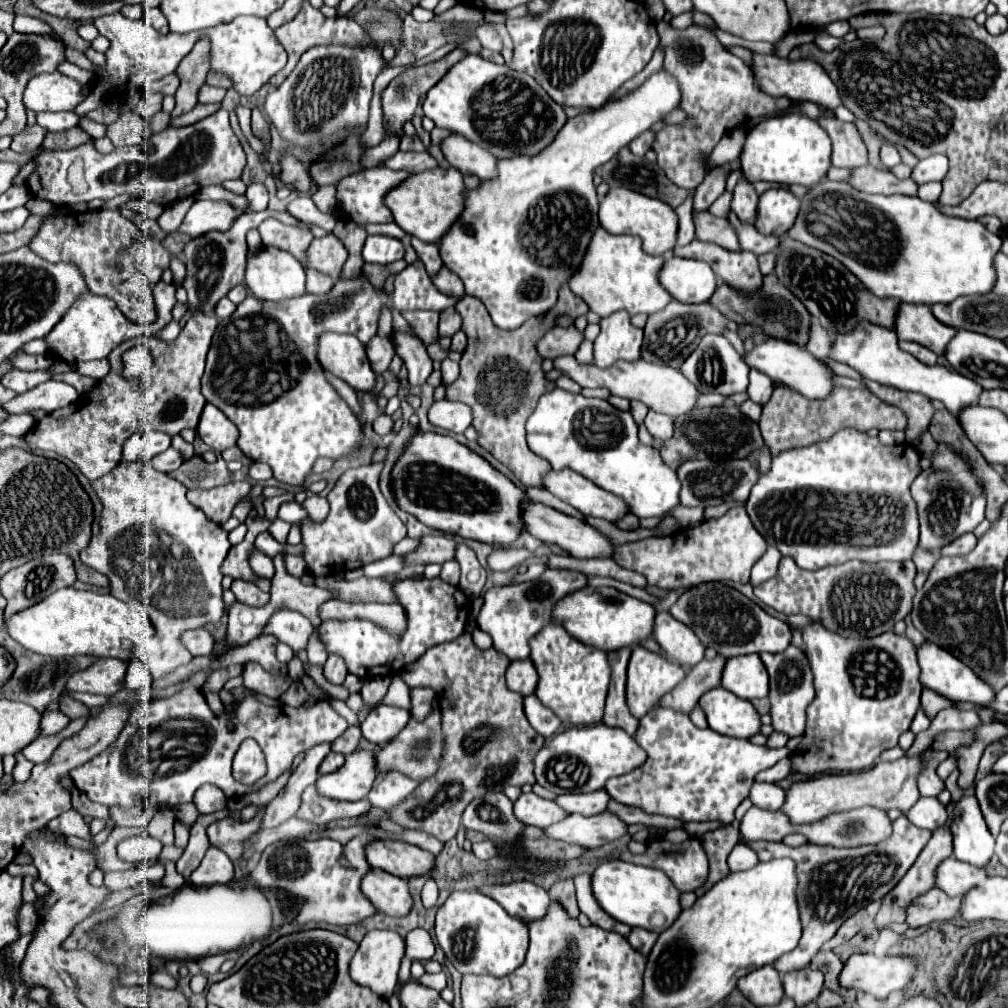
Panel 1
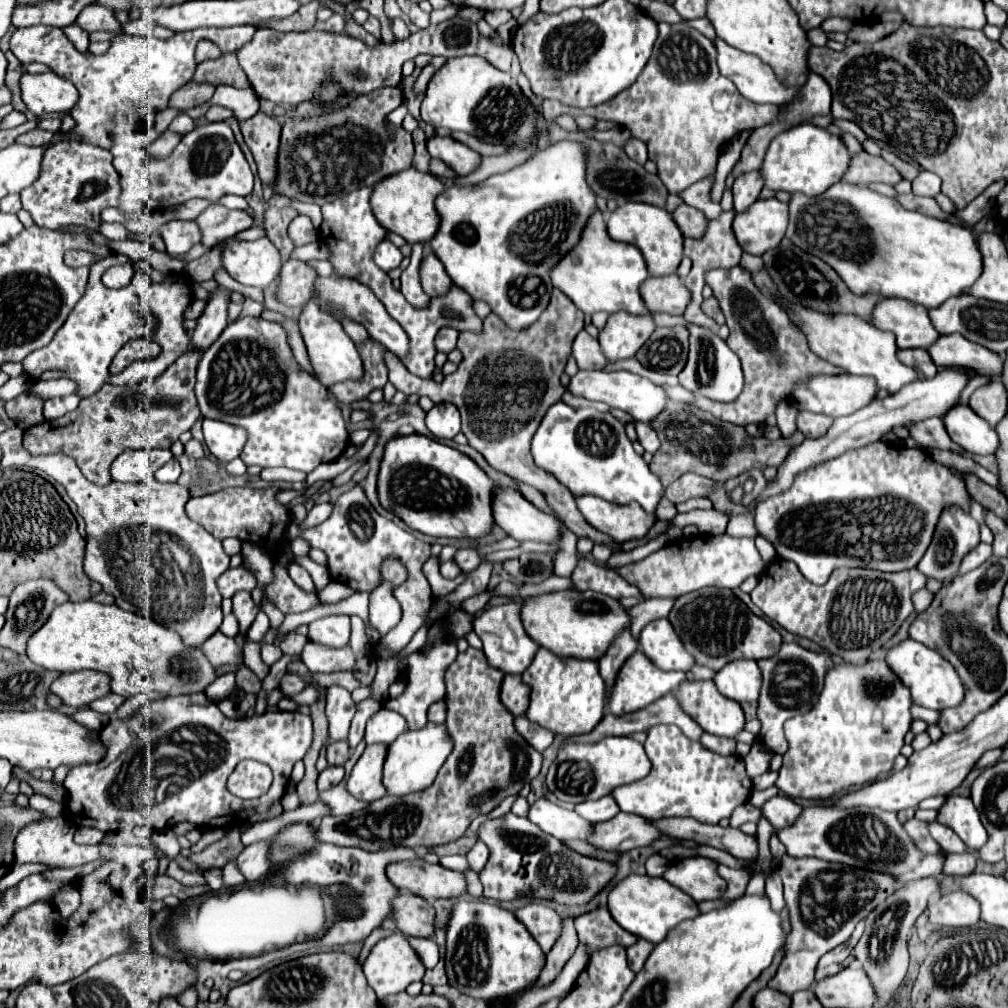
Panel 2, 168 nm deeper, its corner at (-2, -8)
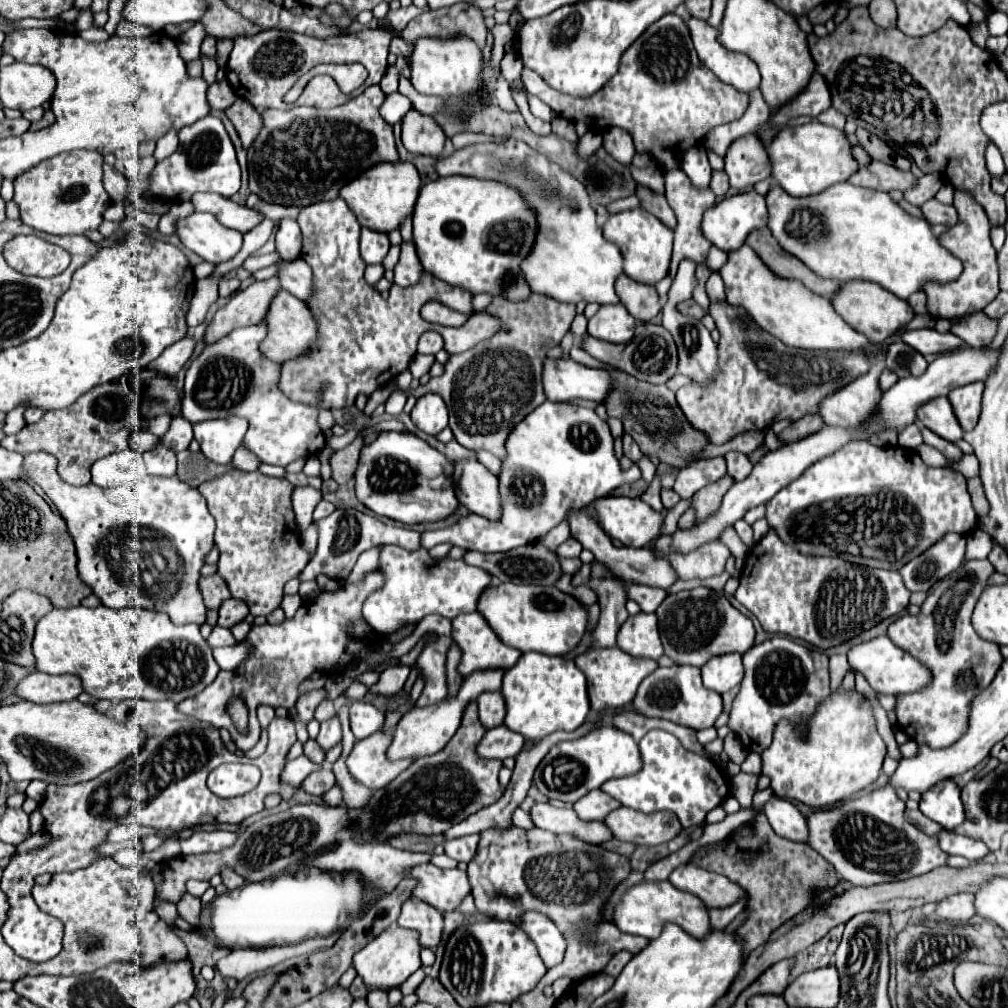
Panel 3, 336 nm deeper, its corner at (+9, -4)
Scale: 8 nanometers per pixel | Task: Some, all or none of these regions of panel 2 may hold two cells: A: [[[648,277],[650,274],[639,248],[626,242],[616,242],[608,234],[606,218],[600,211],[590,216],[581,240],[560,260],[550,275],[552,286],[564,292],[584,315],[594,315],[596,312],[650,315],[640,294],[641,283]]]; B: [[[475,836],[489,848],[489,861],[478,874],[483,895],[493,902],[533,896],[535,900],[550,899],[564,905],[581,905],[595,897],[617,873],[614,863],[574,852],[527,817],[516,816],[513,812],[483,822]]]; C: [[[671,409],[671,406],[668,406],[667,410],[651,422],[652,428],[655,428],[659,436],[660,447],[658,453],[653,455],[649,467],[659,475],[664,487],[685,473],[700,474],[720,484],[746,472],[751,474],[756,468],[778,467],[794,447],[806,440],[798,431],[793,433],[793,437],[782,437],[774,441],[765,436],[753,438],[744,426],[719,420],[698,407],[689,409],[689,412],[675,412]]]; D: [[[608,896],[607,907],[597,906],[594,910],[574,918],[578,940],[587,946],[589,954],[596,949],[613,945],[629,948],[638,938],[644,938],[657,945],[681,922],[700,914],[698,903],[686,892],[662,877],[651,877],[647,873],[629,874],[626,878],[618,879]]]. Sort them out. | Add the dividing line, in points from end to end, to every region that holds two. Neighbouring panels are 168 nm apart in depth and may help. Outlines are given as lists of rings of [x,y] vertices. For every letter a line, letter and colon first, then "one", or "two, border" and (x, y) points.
A: one
B: one
C: one
D: two, border (607, 906), (610, 915), (623, 928), (638, 937)

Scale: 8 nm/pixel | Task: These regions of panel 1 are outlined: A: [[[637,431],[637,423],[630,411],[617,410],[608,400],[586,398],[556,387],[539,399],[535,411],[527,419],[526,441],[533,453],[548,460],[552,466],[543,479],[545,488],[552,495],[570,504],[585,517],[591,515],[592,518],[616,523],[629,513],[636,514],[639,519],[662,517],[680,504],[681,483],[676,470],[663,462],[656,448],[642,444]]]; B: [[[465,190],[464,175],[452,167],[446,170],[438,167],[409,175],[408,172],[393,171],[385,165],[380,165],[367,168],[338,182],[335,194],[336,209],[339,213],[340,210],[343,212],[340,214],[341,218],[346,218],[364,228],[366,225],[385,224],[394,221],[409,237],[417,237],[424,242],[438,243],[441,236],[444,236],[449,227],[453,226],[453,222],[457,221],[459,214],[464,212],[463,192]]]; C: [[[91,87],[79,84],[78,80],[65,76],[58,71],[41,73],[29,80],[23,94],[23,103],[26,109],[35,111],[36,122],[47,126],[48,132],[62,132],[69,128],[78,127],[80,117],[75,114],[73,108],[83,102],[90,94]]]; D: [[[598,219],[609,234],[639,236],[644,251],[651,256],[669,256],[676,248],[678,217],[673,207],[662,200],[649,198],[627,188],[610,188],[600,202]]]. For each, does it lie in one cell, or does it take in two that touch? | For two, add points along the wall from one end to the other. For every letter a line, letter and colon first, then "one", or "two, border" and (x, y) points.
A: two, border (552, 469), (567, 468), (583, 475), (596, 485), (618, 495), (628, 506), (630, 512)
B: two, border (410, 175), (402, 179), (383, 198), (384, 205), (391, 213), (393, 220)
C: two, border (71, 111), (43, 110), (37, 113)
D: one

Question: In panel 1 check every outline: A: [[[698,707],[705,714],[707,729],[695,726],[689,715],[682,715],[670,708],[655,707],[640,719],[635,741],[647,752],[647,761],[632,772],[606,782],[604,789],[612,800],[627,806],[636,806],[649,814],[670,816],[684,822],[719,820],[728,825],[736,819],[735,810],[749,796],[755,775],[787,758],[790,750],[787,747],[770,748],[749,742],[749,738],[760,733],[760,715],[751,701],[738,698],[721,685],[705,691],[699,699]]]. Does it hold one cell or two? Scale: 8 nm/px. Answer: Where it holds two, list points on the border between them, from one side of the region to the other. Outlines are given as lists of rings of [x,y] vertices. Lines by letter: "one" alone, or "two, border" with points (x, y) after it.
A: two, border (708, 728), (710, 727), (723, 735), (740, 737), (747, 740)

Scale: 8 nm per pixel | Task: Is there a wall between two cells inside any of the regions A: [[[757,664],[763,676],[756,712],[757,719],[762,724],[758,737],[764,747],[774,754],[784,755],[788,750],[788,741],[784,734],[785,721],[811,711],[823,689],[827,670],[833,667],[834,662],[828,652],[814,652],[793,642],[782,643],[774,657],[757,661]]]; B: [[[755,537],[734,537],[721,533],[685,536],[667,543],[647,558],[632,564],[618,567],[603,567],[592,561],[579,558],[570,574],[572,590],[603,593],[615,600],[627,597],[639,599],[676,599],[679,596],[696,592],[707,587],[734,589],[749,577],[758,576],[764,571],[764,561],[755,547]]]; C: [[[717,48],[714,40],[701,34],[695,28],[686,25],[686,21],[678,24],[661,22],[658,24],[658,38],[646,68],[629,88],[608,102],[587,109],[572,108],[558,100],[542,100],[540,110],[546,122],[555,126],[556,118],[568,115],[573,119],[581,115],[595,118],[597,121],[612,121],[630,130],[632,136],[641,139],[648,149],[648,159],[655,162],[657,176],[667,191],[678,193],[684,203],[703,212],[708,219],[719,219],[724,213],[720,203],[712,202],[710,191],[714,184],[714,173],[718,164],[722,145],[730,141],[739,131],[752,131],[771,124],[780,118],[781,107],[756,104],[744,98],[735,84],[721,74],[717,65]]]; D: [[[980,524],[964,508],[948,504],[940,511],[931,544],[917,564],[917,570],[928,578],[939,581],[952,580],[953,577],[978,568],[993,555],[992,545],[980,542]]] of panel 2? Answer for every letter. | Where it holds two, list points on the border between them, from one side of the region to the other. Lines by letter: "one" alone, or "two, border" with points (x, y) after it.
A: one
B: two, border (611, 569), (635, 586), (642, 598)
C: two, border (713, 175), (692, 183), (678, 193)
D: two, border (980, 542), (959, 563), (958, 571), (960, 573)

